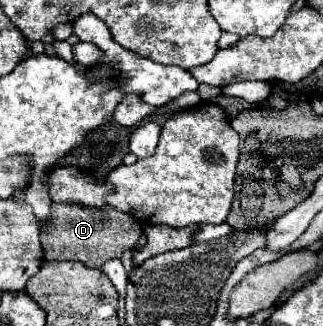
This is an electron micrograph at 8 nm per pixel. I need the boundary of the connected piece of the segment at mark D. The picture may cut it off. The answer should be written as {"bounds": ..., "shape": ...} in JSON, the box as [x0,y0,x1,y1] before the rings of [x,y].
{"bounds":[40,204,142,268],"shape":[[[52,204],[52,220],[40,232],[40,242],[46,260],[76,260],[92,268],[104,266],[110,258],[120,258],[124,250],[134,250],[142,234],[140,224],[132,214],[120,214],[114,208],[86,208],[76,204]]]}

